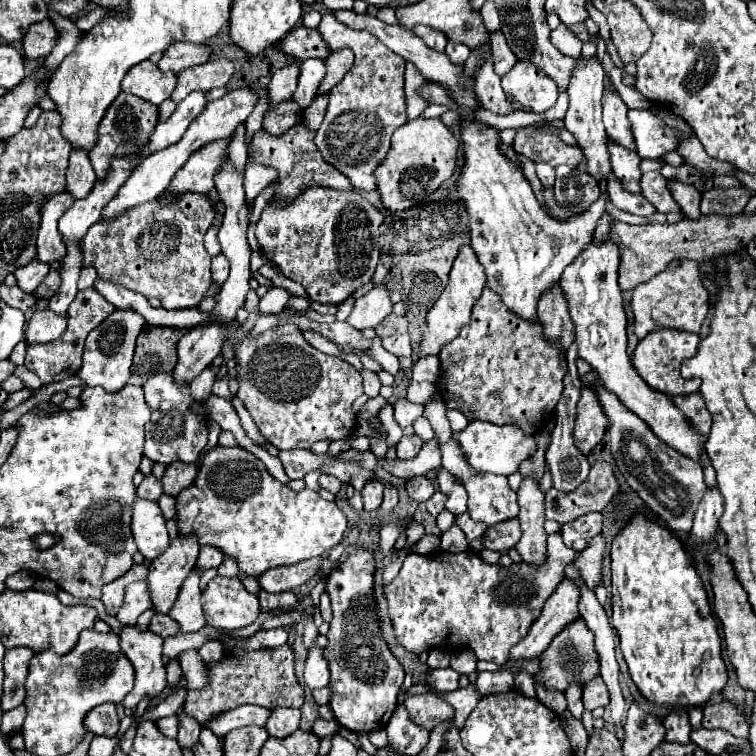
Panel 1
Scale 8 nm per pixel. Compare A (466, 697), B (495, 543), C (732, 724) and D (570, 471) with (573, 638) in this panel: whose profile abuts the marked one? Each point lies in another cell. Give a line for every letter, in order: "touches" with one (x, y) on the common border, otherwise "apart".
A: apart
B: apart
C: apart
D: apart

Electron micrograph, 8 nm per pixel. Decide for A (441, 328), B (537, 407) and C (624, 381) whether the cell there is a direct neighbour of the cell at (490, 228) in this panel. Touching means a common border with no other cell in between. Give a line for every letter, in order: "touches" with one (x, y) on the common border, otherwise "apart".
A: touches (480, 263)
B: touches (507, 307)
C: touches (573, 261)

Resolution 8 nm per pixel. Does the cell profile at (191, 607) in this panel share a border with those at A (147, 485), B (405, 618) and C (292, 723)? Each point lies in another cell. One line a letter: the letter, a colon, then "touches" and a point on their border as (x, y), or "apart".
A: apart
B: apart
C: apart

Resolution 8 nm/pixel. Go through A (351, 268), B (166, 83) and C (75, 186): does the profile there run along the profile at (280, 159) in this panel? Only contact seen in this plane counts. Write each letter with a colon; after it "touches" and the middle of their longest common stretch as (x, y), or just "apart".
A: touches (310, 187)
B: apart
C: apart

